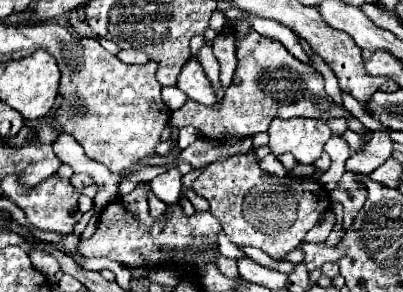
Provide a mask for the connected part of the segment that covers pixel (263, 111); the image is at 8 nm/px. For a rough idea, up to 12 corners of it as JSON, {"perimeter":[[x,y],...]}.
{"perimeter":[[236,38],[232,84],[170,124],[224,140],[350,114],[272,38]]}

